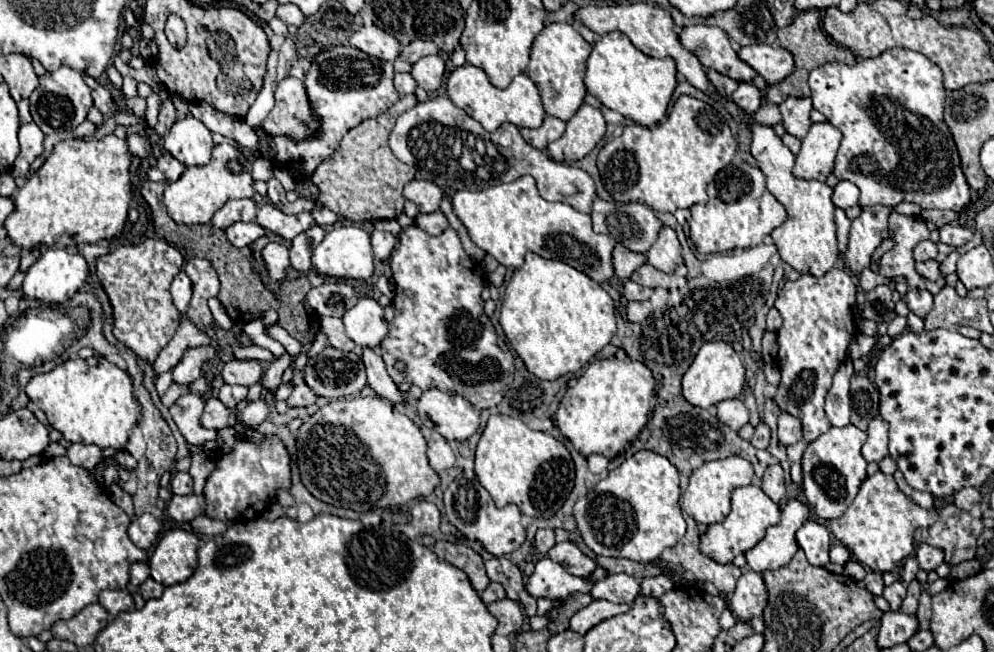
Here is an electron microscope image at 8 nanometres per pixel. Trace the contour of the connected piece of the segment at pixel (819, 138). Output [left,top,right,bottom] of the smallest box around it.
[793,123,841,181]

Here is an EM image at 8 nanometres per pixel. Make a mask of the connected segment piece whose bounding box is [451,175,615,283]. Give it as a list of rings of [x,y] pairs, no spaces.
[[[531,175],[483,191],[455,191],[451,203],[453,213],[467,227],[475,245],[505,267],[521,267],[525,253],[533,251],[545,259],[561,259],[563,263],[585,271],[585,275],[597,279],[597,283],[605,283],[613,277],[613,239],[595,233],[591,229],[591,217],[575,211],[569,203],[545,201]]]

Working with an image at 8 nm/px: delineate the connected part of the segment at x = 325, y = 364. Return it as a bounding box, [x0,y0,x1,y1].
[305,347,367,399]

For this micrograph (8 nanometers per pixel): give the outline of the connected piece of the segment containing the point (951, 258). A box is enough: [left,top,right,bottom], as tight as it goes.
[940,251,959,277]

